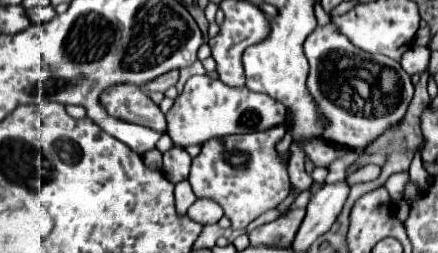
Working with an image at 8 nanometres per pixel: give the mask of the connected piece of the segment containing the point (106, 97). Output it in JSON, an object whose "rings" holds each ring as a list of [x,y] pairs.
{"rings":[[[118,84],[106,88],[100,96],[100,104],[110,116],[118,120],[134,122],[158,132],[166,132],[164,114],[150,100],[150,96],[134,84]]]}

